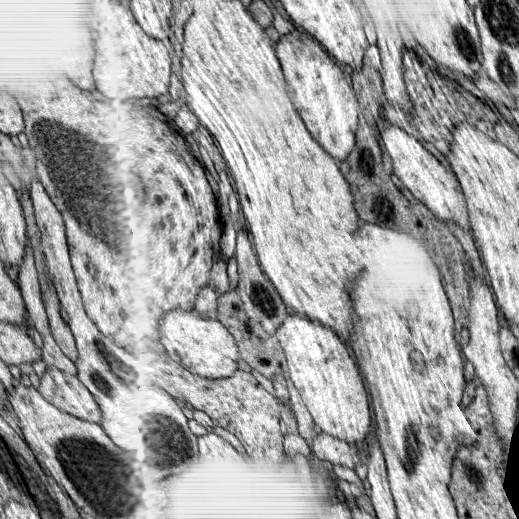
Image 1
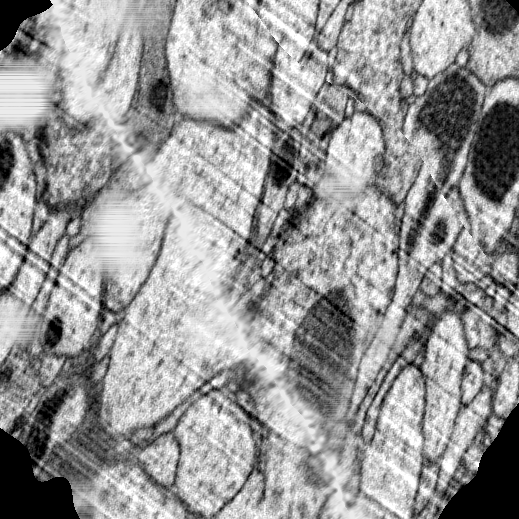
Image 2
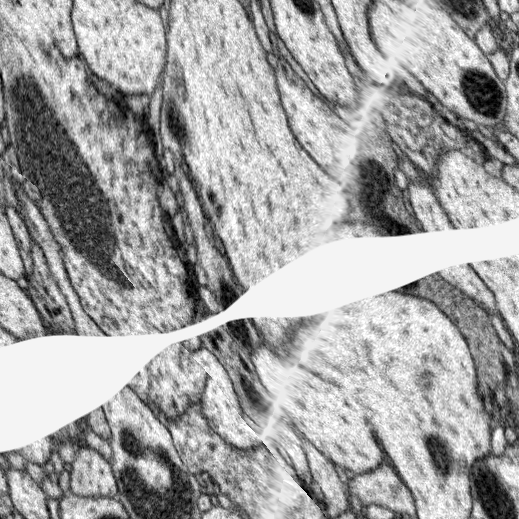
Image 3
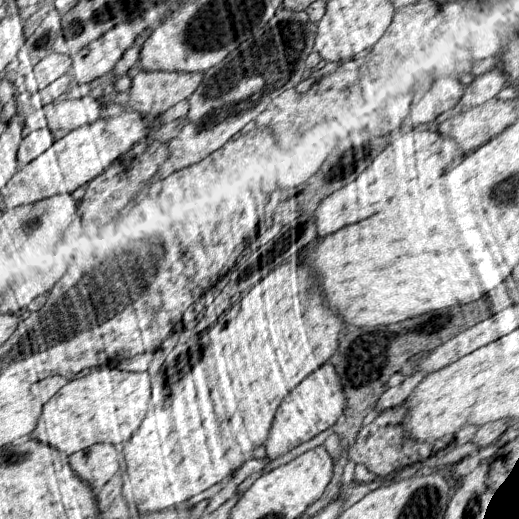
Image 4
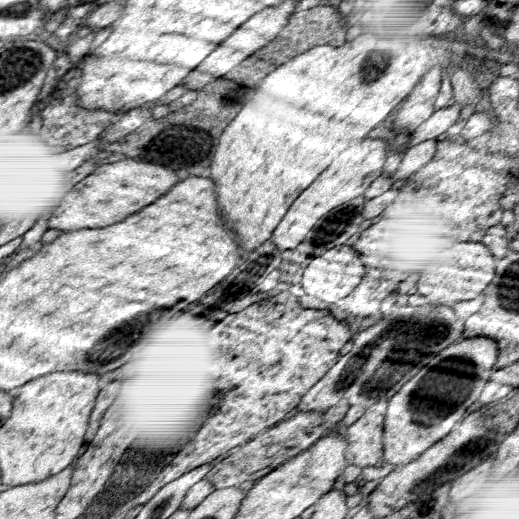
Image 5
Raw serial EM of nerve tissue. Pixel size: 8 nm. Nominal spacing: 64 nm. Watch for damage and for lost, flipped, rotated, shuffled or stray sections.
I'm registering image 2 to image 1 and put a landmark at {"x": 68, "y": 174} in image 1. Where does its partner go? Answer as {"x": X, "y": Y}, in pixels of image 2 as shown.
{"x": 328, "y": 392}

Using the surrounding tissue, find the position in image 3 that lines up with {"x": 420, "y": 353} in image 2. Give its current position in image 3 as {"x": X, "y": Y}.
{"x": 21, "y": 288}

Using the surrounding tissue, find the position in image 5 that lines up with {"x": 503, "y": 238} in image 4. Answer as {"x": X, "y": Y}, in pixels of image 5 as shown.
{"x": 334, "y": 67}

